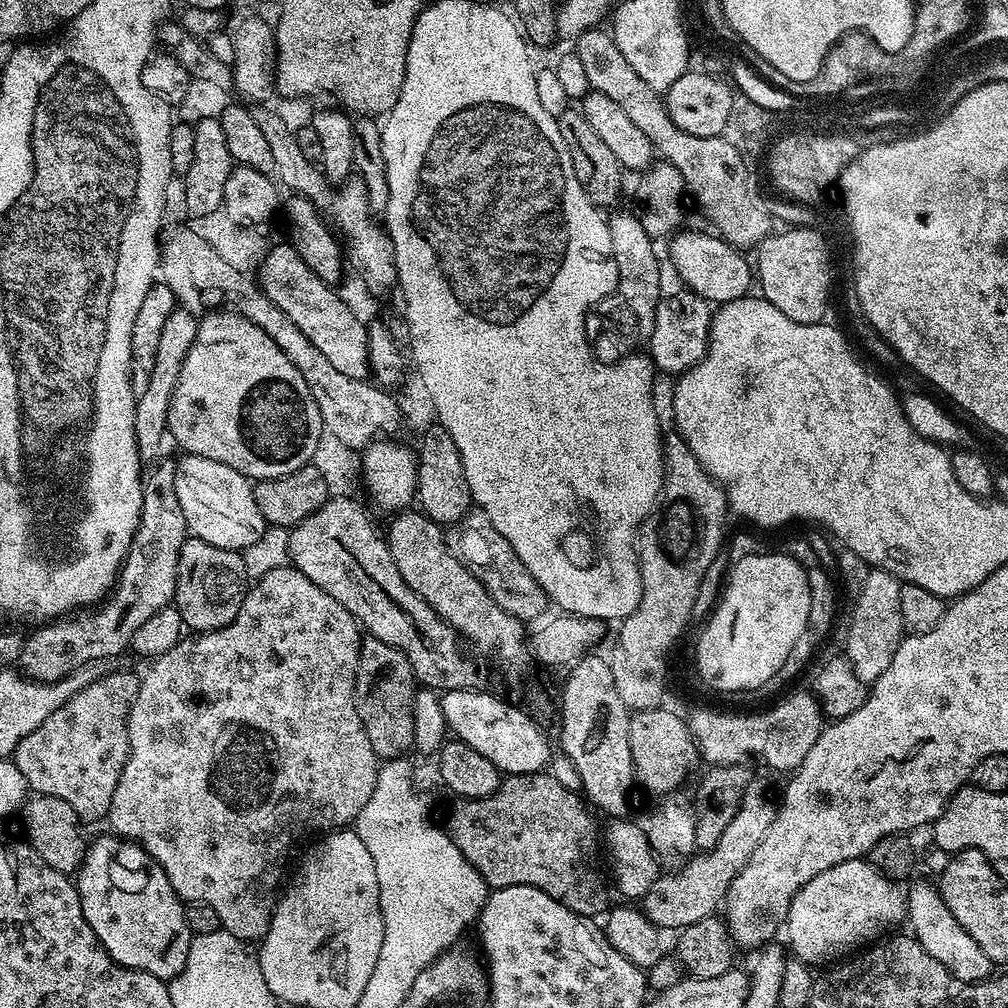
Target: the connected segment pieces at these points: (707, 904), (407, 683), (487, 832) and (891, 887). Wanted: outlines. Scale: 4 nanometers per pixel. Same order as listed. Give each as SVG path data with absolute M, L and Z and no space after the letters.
M750 790L745 793L743 799L740 801L739 807L737 808L734 814L734 818L730 820L729 825L726 826L725 833L723 833L719 838L718 846L695 853L683 863L683 866L681 867L681 869L676 870L676 871L680 871L683 869L682 871L676 872L674 874L663 873L657 879L657 881L655 881L654 886L651 887L649 892L642 899L642 911L644 911L644 913L647 914L647 917L650 918L652 924L655 925L657 928L661 930L667 930L667 928L673 928L673 930L679 930L679 929L685 928L687 925L692 925L694 922L700 922L703 918L715 915L719 911L719 908L723 905L723 902L727 899L728 890L734 878L737 876L737 874L741 872L742 866L744 866L746 862L749 861L750 855L752 855L754 850L757 849L758 842L760 842L762 838L765 837L766 830L770 828L770 823L773 822L774 817L776 817L775 803L772 804L770 801L766 800L765 796L762 793L756 792L756 791L757 790Z
M368 636L360 642L360 661L356 671L356 709L358 718L381 760L394 760L413 751L414 700L418 689L416 671L394 646Z
M547 771L518 774L517 776L505 775L500 781L498 790L494 790L494 794L490 794L486 798L478 798L477 800L457 799L455 801L456 805L452 808L452 813L448 816L446 831L458 846L458 850L462 850L462 854L474 866L474 870L478 870L478 874L482 874L482 878L487 882L489 889L495 890L497 888L505 888L506 886L534 886L538 890L550 894L550 898L562 902L562 906L566 906L574 914L589 918L599 917L601 914L609 911L610 903L608 904L608 892L604 889L606 868L603 863L600 865L600 858L602 862L601 853L596 853L596 840L598 844L598 834L596 838L596 820L588 813L589 805L582 799L579 791L576 791L577 793L571 792L558 777L548 775Z
M864 858L842 862L838 874L825 874L806 882L806 886L802 886L790 902L788 911L786 932L788 928L789 945L787 944L787 947L790 952L790 947L792 947L791 955L795 959L803 960L809 966L816 966L819 960L824 960L827 956L834 955L835 952L849 951L848 953L851 953L853 950L891 933L895 929L892 928L895 924L903 925L906 920L906 896L902 888L900 892L900 888L901 885L897 881L884 876L875 865Z

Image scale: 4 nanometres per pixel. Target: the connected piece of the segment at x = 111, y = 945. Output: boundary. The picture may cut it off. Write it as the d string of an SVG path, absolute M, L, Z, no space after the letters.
M115 834L107 835L100 836L93 844L91 841L87 845L84 860L74 876L76 892L82 902L82 914L90 930L94 930L98 942L102 942L114 962L118 962L123 968L154 974L154 978L165 982L173 980L186 966L194 935L184 917L185 901L181 900L174 886L170 886L170 878L166 878L162 866L154 862L139 844Z

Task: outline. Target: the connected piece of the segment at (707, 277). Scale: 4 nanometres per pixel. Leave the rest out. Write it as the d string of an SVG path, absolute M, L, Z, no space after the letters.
M684 232L671 237L672 264L685 289L698 294L709 305L719 306L749 295L754 288L754 268L743 251L733 248L719 236L708 232Z

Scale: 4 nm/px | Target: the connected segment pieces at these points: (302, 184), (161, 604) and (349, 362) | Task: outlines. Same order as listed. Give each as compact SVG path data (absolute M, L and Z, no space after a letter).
M254 102L249 105L248 113L258 124L258 128L265 135L270 145L270 152L274 157L274 172L279 183L288 186L295 195L310 198L320 210L325 221L341 236L344 254L351 271L365 281L373 297L386 295L397 287L397 259L394 258L394 246L387 233L377 234L372 221L365 187L361 181L352 180L342 184L339 188L331 188L323 171L308 160L298 146L296 133L285 118L278 114L272 105L264 102Z
M172 458L163 460L161 459L155 465L157 468L149 476L147 473L143 477L144 489L142 490L142 510L140 511L138 530L134 530L130 550L126 554L124 565L120 568L120 575L117 576L111 593L91 610L80 610L75 614L69 614L45 623L43 626L33 627L36 629L25 635L18 668L31 680L41 680L42 682L64 680L74 670L78 670L90 662L95 660L111 661L112 656L120 656L124 651L128 652L132 647L132 639L145 624L145 621L149 621L154 614L173 603L176 595L178 554L190 533L186 522L186 514L182 514L182 502L178 502L178 490L174 490L176 460Z
M273 243L269 247L260 262L258 283L266 298L270 298L270 302L274 302L274 306L278 306L278 310L314 342L314 350L319 350L339 372L350 378L369 379L368 324L342 302L333 285L322 282L322 278L298 258L291 244Z

